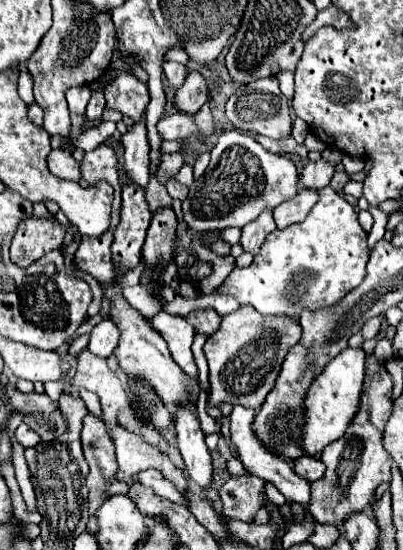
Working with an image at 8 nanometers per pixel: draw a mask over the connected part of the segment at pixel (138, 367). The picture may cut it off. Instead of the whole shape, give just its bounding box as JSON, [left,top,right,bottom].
[105,279,199,409]

